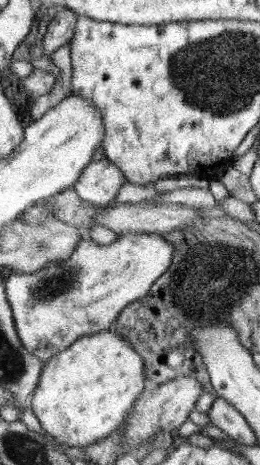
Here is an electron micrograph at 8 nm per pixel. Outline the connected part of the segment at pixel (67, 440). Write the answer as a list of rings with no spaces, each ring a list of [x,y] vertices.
[[[113,329],[79,338],[43,366],[30,407],[41,427],[61,444],[88,449],[117,430],[131,412],[138,395],[145,389],[146,373],[143,362],[142,355],[135,351],[131,342]]]

